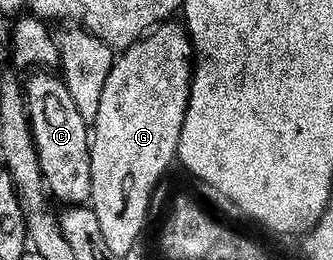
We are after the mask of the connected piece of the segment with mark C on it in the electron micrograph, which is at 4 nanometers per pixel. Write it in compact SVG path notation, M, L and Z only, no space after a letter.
M36 76L27 82L29 124L47 191L53 197L56 195L64 206L84 206L92 198L90 126L83 121L63 79L55 78Z

